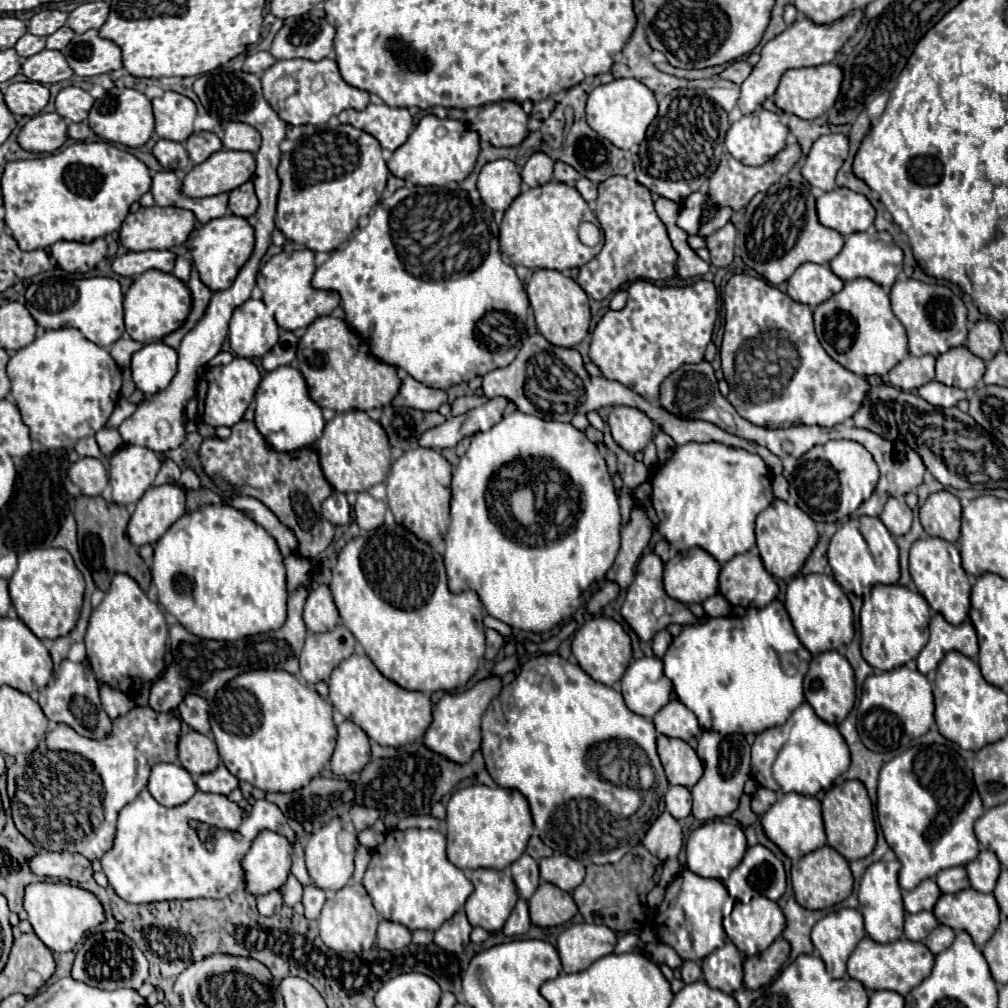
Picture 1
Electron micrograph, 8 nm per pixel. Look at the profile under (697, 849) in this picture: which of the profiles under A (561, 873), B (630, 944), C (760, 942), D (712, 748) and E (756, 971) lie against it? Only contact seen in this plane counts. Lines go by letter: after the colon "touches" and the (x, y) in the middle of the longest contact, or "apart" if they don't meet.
A: apart
B: apart
C: apart
D: touches (715, 818)
E: apart

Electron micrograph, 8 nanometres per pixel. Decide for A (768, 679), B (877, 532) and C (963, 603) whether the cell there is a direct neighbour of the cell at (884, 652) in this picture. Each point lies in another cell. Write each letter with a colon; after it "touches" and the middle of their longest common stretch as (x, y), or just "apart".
A: apart
B: touches (873, 585)
C: touches (924, 598)

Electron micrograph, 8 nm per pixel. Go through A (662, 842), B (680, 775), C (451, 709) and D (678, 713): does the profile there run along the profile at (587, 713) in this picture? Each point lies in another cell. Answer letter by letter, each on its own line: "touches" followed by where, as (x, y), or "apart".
A: touches (651, 825)
B: touches (660, 761)
C: touches (483, 716)
D: touches (654, 726)

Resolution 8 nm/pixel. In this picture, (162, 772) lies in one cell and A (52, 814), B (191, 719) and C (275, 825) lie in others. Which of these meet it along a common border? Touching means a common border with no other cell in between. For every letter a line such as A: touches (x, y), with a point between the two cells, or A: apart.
A: touches (155, 764)
B: apart
C: touches (166, 805)

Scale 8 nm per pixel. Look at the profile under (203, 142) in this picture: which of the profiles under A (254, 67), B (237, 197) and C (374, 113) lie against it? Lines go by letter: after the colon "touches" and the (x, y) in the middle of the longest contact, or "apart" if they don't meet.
A: apart
B: apart
C: apart

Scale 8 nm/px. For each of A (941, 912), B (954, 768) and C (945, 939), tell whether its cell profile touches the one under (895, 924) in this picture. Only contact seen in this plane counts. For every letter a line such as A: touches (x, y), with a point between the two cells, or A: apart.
A: apart
B: touches (898, 872)
C: apart

